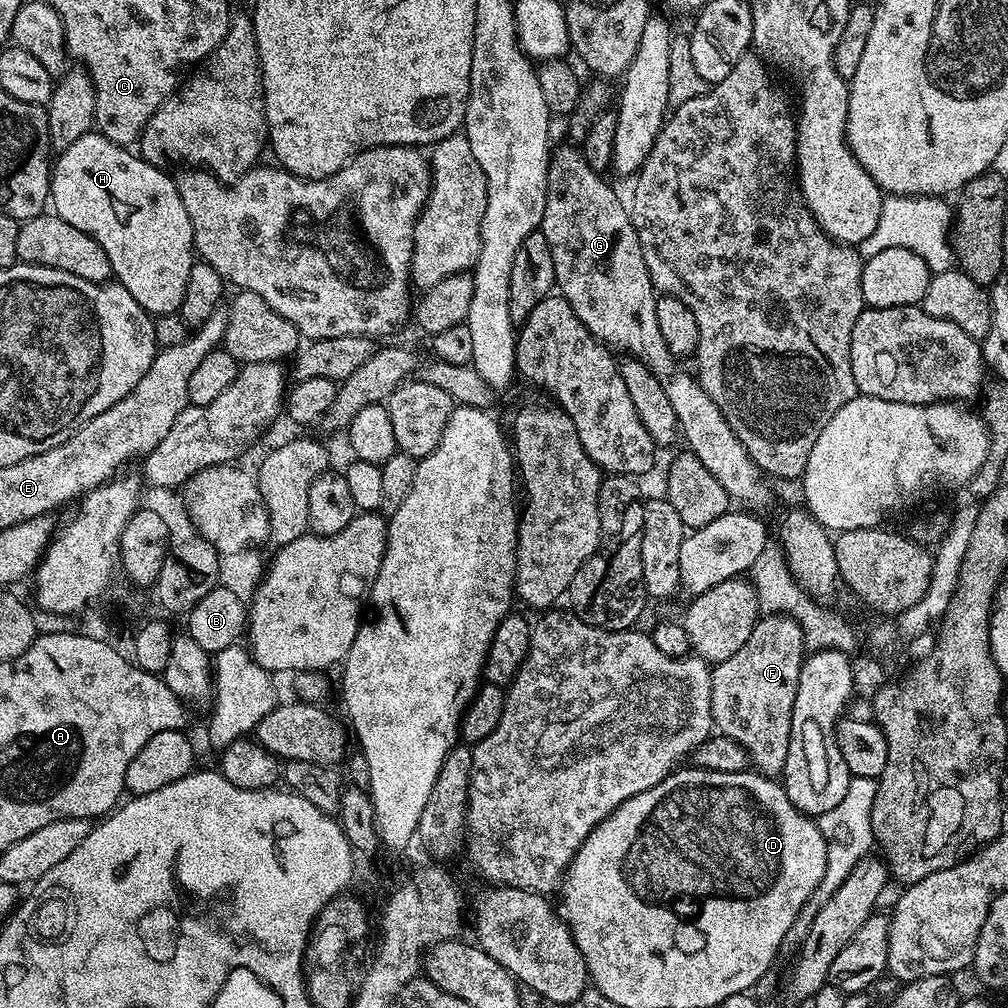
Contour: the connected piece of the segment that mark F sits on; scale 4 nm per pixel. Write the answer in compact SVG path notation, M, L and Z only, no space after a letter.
M768 614L756 621L742 650L712 668L710 704L715 727L719 735L745 748L751 767L762 776L779 777L786 766L791 715L805 657L799 622L783 614Z

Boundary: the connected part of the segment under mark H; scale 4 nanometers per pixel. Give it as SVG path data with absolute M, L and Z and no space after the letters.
M93 130L87 132L82 138L78 138L78 142L73 142L72 145L66 146L66 150L55 157L52 166L52 190L50 193L50 204L55 215L60 216L62 222L82 230L82 234L90 234L90 238L94 238L94 242L98 242L98 246L102 246L102 250L106 250L106 258L110 258L113 277L123 288L130 290L130 294L134 297L134 302L138 302L138 306L142 306L145 312L156 318L168 316L171 312L172 315L179 313L182 298L186 295L186 278L190 278L190 270L194 263L190 214L186 210L186 206L182 206L182 198L176 189L175 179L171 175L167 176L163 172L164 170L163 167L146 162L143 156L129 150L125 145L110 142L110 138L101 136L99 131Z

